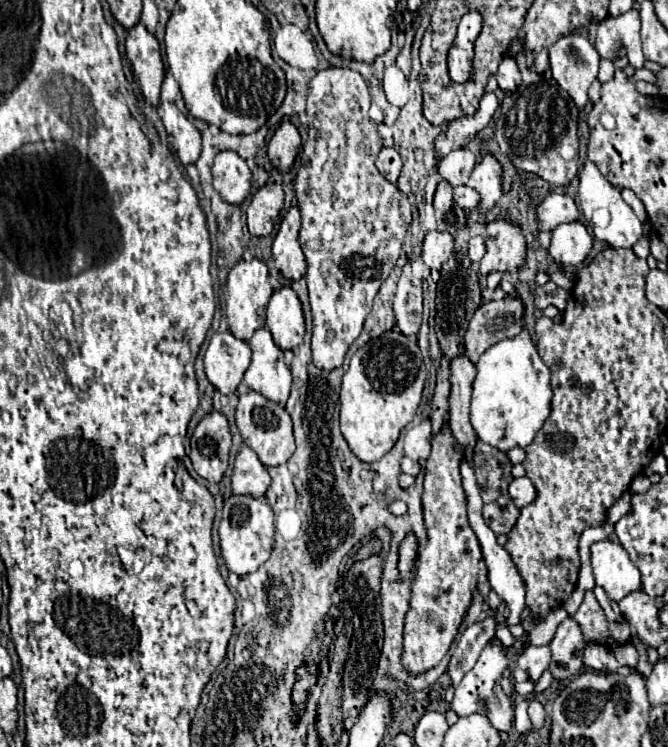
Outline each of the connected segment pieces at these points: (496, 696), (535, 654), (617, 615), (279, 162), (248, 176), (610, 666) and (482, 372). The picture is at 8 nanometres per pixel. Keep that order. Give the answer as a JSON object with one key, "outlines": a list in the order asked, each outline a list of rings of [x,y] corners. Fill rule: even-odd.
{"outlines":[[[[490,641],[476,665],[464,675],[464,679],[460,681],[460,685],[456,687],[456,695],[454,695],[454,701],[452,701],[452,711],[456,711],[458,717],[468,717],[472,713],[480,713],[490,719],[490,723],[498,729],[498,731],[510,731],[512,727],[512,721],[514,721],[514,709],[512,709],[512,701],[504,695],[502,687],[500,687],[500,679],[502,679],[502,671],[510,665],[508,657],[506,657],[506,651],[500,643],[494,643]]],[[[530,645],[526,647],[524,653],[518,655],[518,667],[524,669],[528,675],[530,675],[530,681],[538,681],[540,675],[548,669],[550,665],[550,647],[548,645],[542,645],[542,647],[536,647],[536,645]]],[[[594,587],[594,595],[596,595],[598,603],[602,605],[602,609],[604,609],[604,613],[606,613],[608,619],[622,619],[622,613],[620,613],[618,605],[606,595],[606,591],[602,587]]],[[[284,121],[268,141],[268,157],[278,171],[288,171],[300,149],[300,133],[294,123]]],[[[220,151],[212,165],[214,189],[228,203],[240,205],[252,187],[252,171],[234,151]]],[[[588,643],[584,647],[584,665],[590,669],[596,669],[596,671],[610,671],[610,673],[622,673],[622,675],[636,671],[636,669],[620,665],[614,659],[614,655],[608,651],[608,647],[600,647],[596,643]]],[[[524,329],[516,339],[504,339],[486,349],[476,363],[476,379],[472,383],[470,423],[484,443],[510,451],[512,447],[526,447],[542,429],[550,411],[550,371],[540,359],[528,331]]]]}

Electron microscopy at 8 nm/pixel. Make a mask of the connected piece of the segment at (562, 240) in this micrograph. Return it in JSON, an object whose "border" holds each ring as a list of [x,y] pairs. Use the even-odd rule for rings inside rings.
{"border":[[[580,221],[560,225],[552,231],[552,243],[548,253],[554,257],[556,263],[580,265],[590,255],[590,251],[592,237]]]}

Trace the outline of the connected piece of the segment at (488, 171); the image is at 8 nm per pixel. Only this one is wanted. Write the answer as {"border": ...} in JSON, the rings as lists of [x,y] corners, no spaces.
{"border":[[[486,155],[482,163],[472,171],[468,187],[480,193],[480,205],[468,213],[468,223],[484,223],[484,211],[494,207],[498,197],[502,195],[502,167],[492,157]]]}

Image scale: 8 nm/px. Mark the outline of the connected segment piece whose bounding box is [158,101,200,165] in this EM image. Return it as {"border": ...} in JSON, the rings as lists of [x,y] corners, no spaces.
{"border":[[[162,101],[158,111],[180,163],[196,163],[196,159],[200,157],[200,131],[196,129],[196,125],[174,103]]]}

